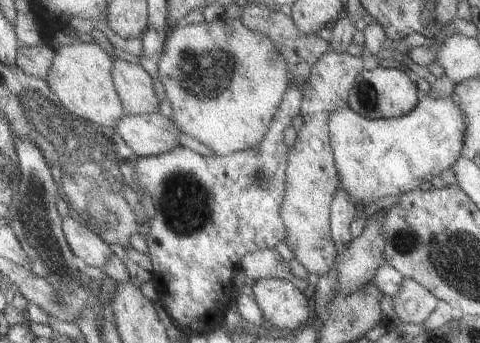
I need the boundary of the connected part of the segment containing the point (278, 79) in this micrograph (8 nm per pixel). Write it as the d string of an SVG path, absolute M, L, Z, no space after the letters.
M221 16L219 19L210 23L203 21L202 23L180 24L180 26L170 34L166 44L166 50L167 52L163 60L159 62L159 79L163 83L163 86L165 86L167 100L169 100L173 106L171 118L176 122L176 125L179 126L183 133L196 138L211 148L215 154L219 155L230 155L239 151L254 149L260 142L263 142L267 133L270 132L272 122L277 116L282 102L285 100L286 94L292 85L290 64L280 51L278 44L268 34L260 30L251 30L251 27L245 24L242 17L226 18L225 16Z

